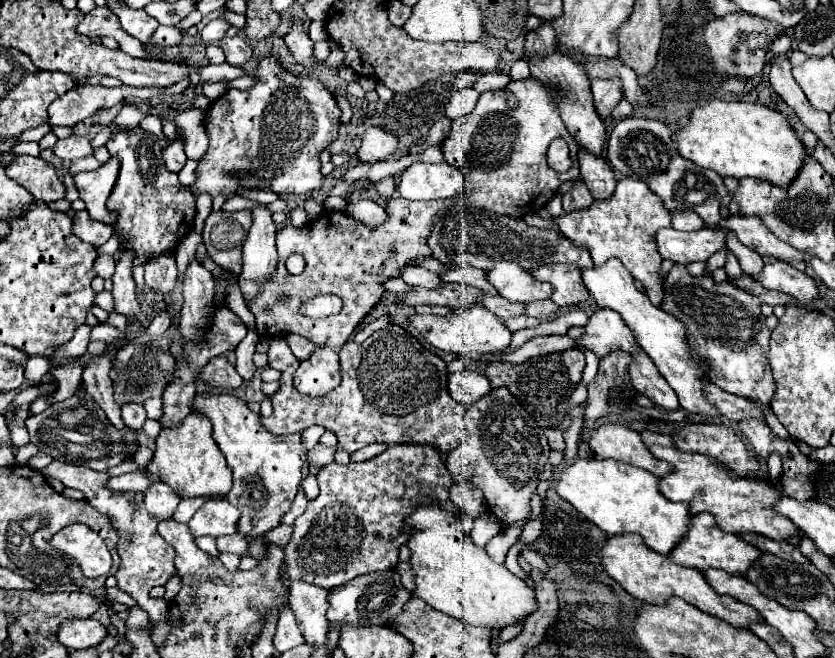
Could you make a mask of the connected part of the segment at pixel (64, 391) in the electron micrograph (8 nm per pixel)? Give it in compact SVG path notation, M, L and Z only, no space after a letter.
M78 359L64 366L54 368L52 374L55 376L59 385L52 396L52 401L50 401L51 405L73 396L83 381L83 369Z

